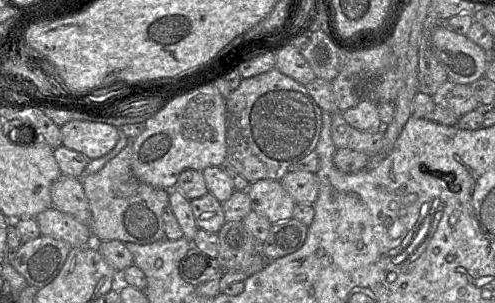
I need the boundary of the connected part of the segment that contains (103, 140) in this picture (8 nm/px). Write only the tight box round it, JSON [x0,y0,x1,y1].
[60,120,120,159]

